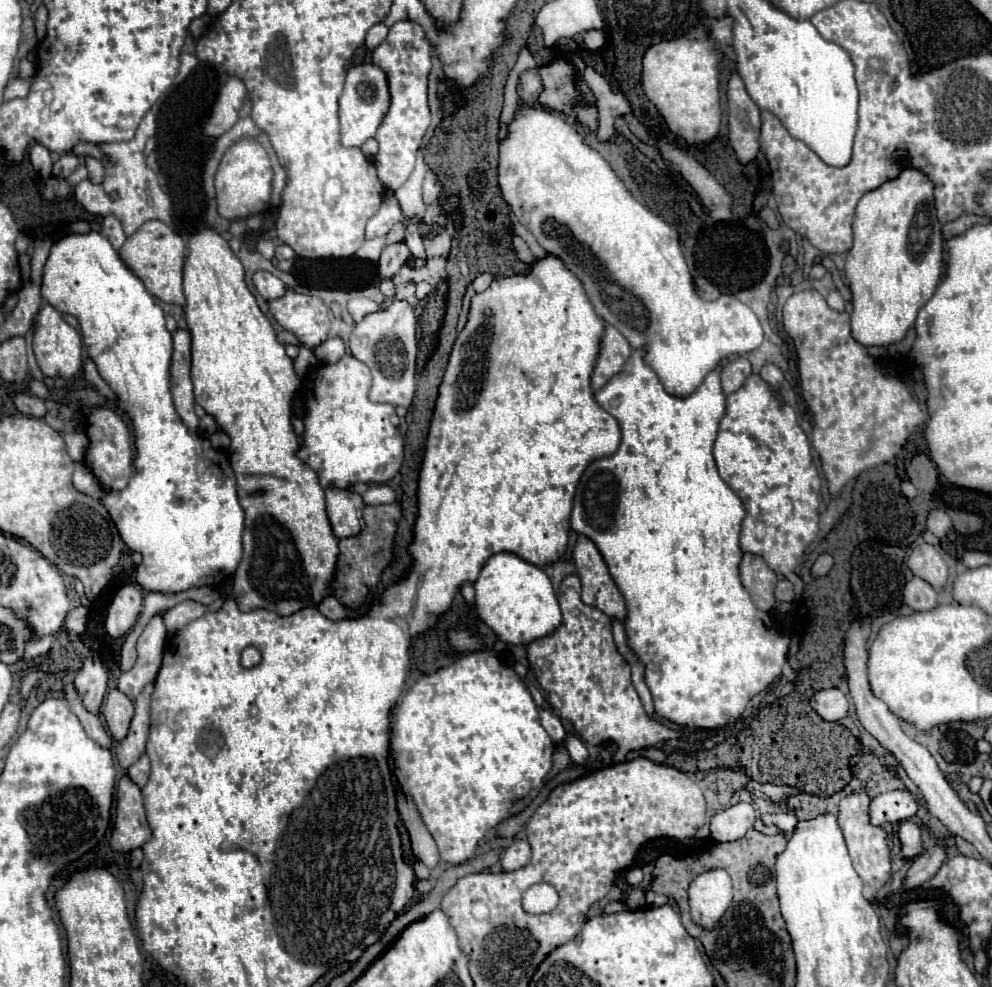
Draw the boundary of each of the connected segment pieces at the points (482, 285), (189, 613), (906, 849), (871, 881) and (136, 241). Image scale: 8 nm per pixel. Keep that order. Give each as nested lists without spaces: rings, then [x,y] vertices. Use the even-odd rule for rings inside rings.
[[[482,273],[482,275],[478,275],[478,277],[474,279],[472,287],[474,287],[476,293],[482,293],[482,291],[486,291],[488,285],[490,285],[492,281],[496,281],[496,279],[498,279],[498,275],[494,275],[494,273]]]
[[[184,601],[184,603],[176,605],[174,609],[170,609],[170,611],[164,615],[166,627],[168,627],[170,631],[178,631],[178,629],[182,629],[190,619],[202,617],[204,611],[206,611],[204,605],[200,605],[200,603],[196,603],[196,601]]]
[[[904,821],[896,829],[896,837],[900,839],[900,857],[914,859],[924,851],[922,845],[922,829],[914,821]]]
[[[858,793],[858,795],[850,795],[850,797],[842,799],[838,823],[846,837],[846,845],[848,845],[848,853],[852,857],[854,869],[860,875],[860,879],[864,881],[864,897],[872,901],[876,897],[876,893],[890,879],[890,849],[886,845],[886,833],[880,827],[872,827],[868,823],[868,805],[870,805],[870,799],[866,793]]]
[[[148,221],[146,225],[142,225],[142,229],[138,229],[138,233],[134,233],[134,237],[126,239],[120,249],[120,257],[142,279],[148,293],[154,293],[164,303],[184,305],[186,299],[182,293],[182,265],[186,249],[184,238],[172,227],[162,221]]]

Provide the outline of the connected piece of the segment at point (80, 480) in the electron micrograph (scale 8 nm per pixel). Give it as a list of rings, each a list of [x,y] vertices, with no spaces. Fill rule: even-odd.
[[[82,461],[76,463],[76,471],[74,471],[74,487],[80,491],[80,493],[86,493],[90,497],[104,497],[106,491],[98,489],[98,481],[94,481],[94,475],[90,473],[90,469],[82,469]]]

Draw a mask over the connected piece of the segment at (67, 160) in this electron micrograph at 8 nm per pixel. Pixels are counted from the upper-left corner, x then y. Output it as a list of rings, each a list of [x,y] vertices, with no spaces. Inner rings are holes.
[[[64,153],[60,155],[60,159],[54,163],[54,175],[56,177],[68,177],[76,167],[78,167],[78,157],[74,153]]]

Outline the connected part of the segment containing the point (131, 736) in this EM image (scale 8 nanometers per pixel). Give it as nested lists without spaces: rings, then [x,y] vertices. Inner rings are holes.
[[[152,683],[142,689],[142,693],[136,697],[136,715],[130,723],[130,731],[124,741],[116,745],[116,757],[118,763],[128,769],[132,763],[136,763],[146,753],[146,741],[150,731],[150,695],[152,695]]]

